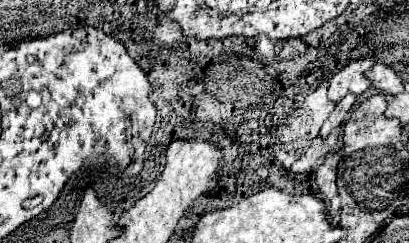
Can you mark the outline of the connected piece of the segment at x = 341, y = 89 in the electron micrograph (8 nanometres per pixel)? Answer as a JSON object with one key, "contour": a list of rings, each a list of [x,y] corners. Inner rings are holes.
{"contour":[[[357,60],[349,62],[341,72],[337,72],[329,80],[329,100],[337,104],[347,94],[361,96],[371,86],[369,80],[365,78],[365,70],[369,70],[371,64],[373,64],[371,60]]]}

